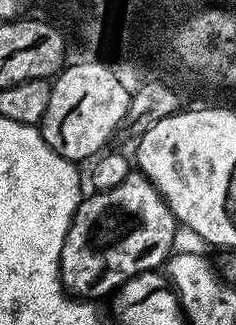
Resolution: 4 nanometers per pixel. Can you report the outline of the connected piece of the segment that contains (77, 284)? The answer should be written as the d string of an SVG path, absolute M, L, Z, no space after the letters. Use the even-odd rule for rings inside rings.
M128 175L114 189L81 198L62 245L60 283L69 296L81 301L111 296L131 278L165 266L174 251L176 230L174 213L155 185L145 175Z

